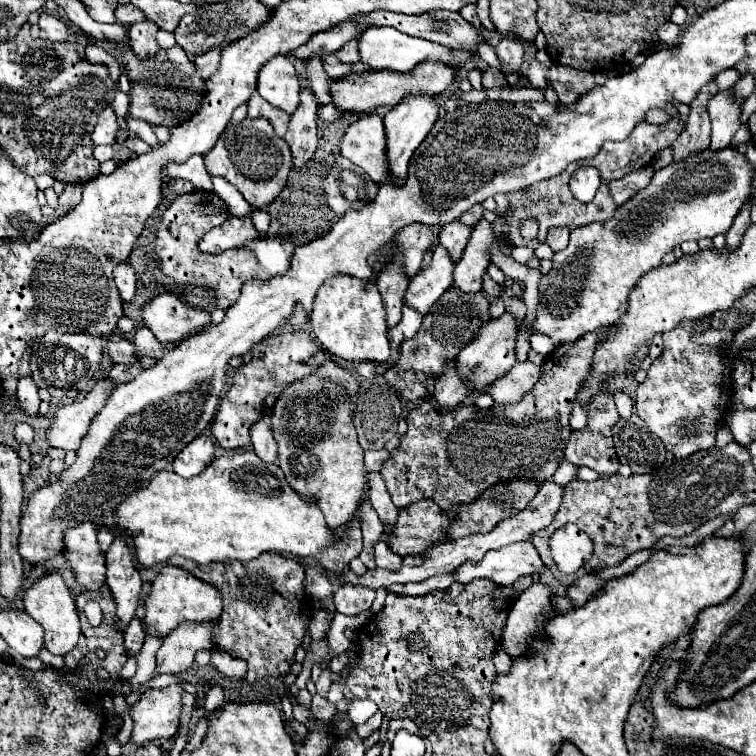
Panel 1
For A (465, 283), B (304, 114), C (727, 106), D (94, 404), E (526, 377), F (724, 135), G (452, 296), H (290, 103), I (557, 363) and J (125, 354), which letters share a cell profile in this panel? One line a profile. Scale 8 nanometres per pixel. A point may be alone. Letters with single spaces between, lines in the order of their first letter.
A
B
C F
D
E
G
H
I
J

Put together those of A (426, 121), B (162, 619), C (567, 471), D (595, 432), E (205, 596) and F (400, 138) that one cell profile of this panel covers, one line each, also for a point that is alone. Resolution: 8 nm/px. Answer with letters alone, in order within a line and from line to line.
A F
B E
C
D

